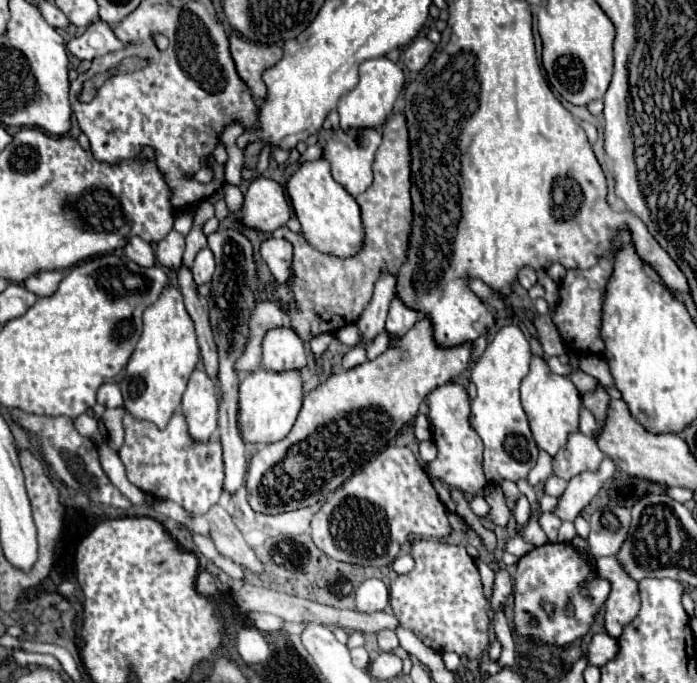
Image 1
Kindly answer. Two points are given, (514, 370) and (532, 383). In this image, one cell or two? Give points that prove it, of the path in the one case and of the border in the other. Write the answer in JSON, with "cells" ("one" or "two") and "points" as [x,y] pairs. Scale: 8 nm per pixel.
{"cells":"two","points":[[533,356],[529,373],[522,379],[519,394],[539,452]]}

